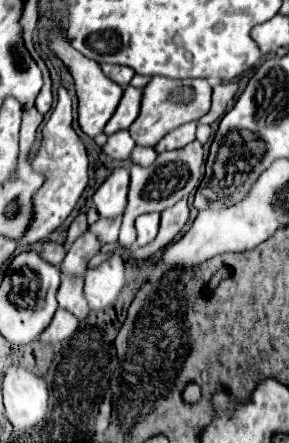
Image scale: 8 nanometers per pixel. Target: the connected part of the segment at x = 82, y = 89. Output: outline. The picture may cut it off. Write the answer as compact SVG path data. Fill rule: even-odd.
M50 26L50 30L48 30L48 46L54 52L54 56L64 62L64 66L68 68L68 72L74 78L74 88L76 88L76 96L78 96L78 104L80 104L80 128L82 128L82 132L86 132L90 136L102 134L102 130L104 130L106 122L112 118L124 90L118 84L114 84L110 78L104 76L98 62L94 62L94 60L82 56L78 50L74 50L68 44L66 36L62 34L60 26Z

